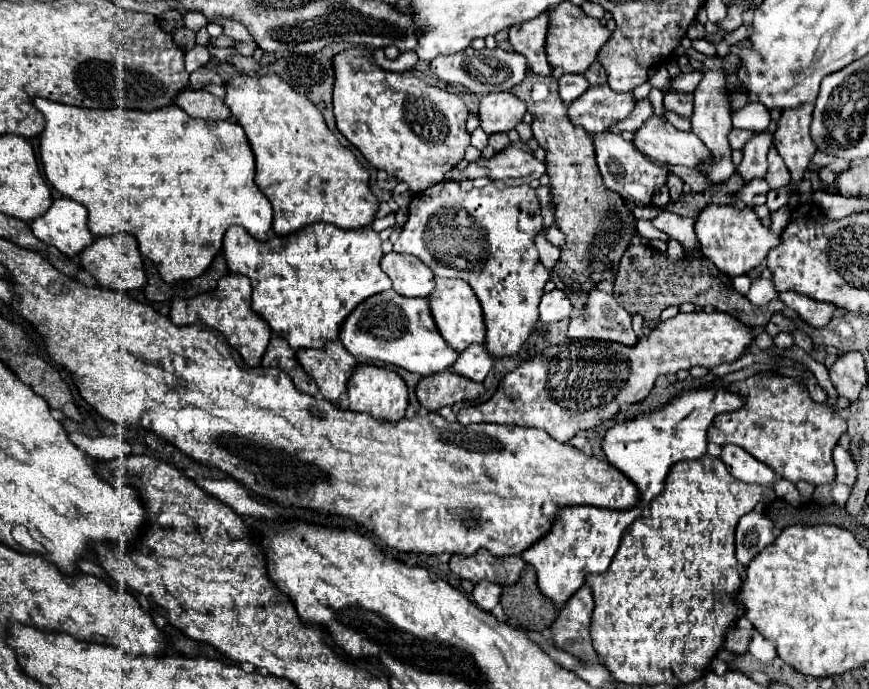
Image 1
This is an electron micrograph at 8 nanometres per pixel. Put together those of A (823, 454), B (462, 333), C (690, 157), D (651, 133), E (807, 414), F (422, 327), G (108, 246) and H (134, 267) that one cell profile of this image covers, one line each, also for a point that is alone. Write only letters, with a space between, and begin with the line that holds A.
A E
B
C D
F
G H

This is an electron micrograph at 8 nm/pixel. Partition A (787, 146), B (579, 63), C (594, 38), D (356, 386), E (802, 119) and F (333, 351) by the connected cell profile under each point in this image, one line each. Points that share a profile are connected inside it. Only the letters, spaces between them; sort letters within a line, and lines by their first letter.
A E
B C
D
F

